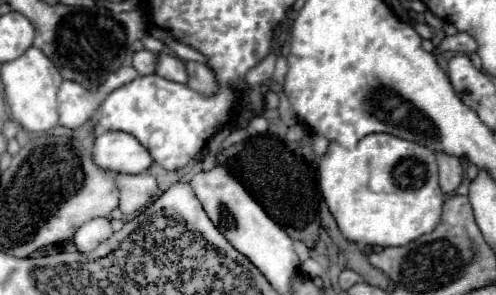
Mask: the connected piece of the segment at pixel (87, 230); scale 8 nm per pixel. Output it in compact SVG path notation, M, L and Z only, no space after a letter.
M100 217L100 219L92 219L88 223L84 223L76 235L74 235L74 245L80 253L92 253L102 241L106 241L112 235L110 229L110 221Z

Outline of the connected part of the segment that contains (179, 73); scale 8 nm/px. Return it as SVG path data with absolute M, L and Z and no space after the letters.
M160 53L156 73L160 77L176 81L176 83L188 83L188 71L184 71L184 61L178 59L178 57L174 57L174 55Z

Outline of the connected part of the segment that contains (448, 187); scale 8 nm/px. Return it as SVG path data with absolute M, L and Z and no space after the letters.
M436 153L436 157L438 157L438 167L440 167L440 187L446 193L452 193L452 189L458 189L458 185L462 183L464 165L460 159L444 155L444 153Z

